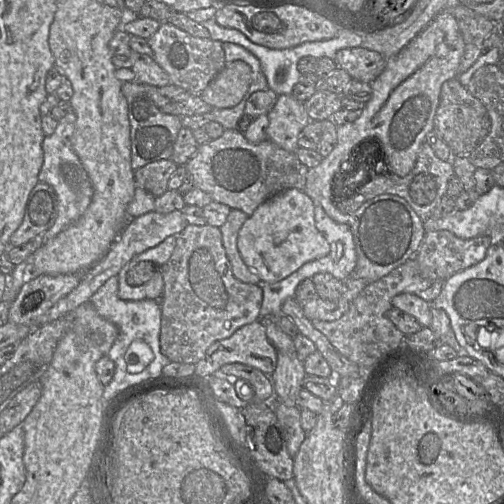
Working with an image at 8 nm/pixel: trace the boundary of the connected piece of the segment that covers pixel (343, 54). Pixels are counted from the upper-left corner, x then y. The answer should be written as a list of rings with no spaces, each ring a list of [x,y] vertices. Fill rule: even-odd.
[[[355,47],[339,50],[334,61],[352,79],[371,83],[384,71],[387,59],[376,51]]]

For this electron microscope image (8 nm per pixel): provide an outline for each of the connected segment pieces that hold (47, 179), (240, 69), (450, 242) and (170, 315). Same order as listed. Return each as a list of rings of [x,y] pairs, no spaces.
[[[72,111],[59,120],[54,133],[45,136],[42,143],[43,165],[38,179],[40,182],[51,185],[58,197],[58,216],[55,224],[42,235],[44,243],[75,223],[89,207],[94,194],[94,187],[88,172],[72,146],[75,124],[76,114]]]
[[[236,60],[225,65],[200,97],[213,109],[232,108],[242,101],[251,83],[251,67],[244,61]]]
[[[448,230],[427,231],[414,257],[418,261],[420,274],[423,278],[446,281],[455,273],[482,261],[495,239],[495,236],[462,239]]]
[[[187,224],[177,235],[175,248],[161,271],[164,292],[160,299],[162,309],[160,348],[170,362],[196,364],[214,342],[226,339],[240,327],[260,319],[262,287],[260,284],[241,282],[234,276],[219,227],[209,224]]]

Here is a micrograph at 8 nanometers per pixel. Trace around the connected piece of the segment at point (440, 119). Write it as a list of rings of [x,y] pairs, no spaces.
[[[457,78],[443,83],[433,131],[449,146],[453,156],[468,156],[487,136],[491,121],[485,106]]]

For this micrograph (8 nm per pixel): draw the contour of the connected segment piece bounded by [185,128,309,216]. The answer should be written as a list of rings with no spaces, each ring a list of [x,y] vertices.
[[[225,129],[223,134],[199,146],[195,155],[185,164],[187,172],[192,176],[193,185],[209,194],[213,201],[228,205],[231,209],[239,209],[250,216],[256,208],[273,195],[290,188],[304,190],[306,175],[309,170],[302,164],[298,156],[288,152],[270,140],[258,144],[249,142],[237,129]]]

